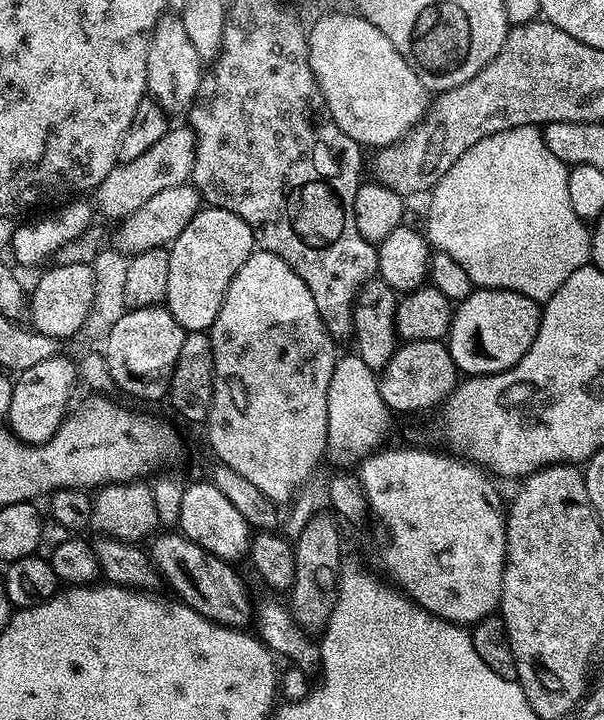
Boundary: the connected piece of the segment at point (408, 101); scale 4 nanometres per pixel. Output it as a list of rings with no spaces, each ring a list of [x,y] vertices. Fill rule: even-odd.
[[[332,12],[329,16],[320,16],[307,29],[308,61],[314,70],[316,80],[324,92],[330,114],[334,122],[347,136],[354,138],[361,146],[379,150],[387,144],[398,142],[407,136],[430,108],[430,92],[416,76],[416,71],[404,61],[400,51],[363,15],[351,16],[348,12]]]

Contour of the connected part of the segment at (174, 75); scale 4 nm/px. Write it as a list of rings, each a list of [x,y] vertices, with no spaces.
[[[164,14],[153,30],[149,42],[149,53],[146,54],[146,89],[147,95],[156,100],[169,114],[187,113],[196,101],[202,79],[202,59],[195,50],[192,41],[183,25],[181,17]]]

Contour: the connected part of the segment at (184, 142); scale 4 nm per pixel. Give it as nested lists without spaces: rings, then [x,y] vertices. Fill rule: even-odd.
[[[183,126],[184,128],[176,128],[173,127],[171,130],[169,130],[166,135],[161,138],[158,142],[154,142],[154,146],[150,146],[150,150],[146,150],[146,154],[142,154],[142,158],[134,158],[134,162],[126,162],[125,164],[117,163],[115,168],[112,168],[110,170],[110,174],[106,174],[106,178],[103,180],[103,182],[100,183],[99,188],[95,189],[94,197],[96,196],[95,203],[98,205],[100,203],[100,208],[102,211],[105,212],[106,215],[109,216],[110,219],[116,220],[115,222],[123,221],[124,217],[130,215],[130,213],[138,210],[140,206],[144,202],[147,202],[154,196],[154,194],[159,194],[162,192],[162,190],[167,190],[170,187],[178,187],[180,185],[183,185],[185,181],[189,179],[192,175],[192,167],[194,166],[194,162],[196,161],[196,134],[192,131],[191,127]]]

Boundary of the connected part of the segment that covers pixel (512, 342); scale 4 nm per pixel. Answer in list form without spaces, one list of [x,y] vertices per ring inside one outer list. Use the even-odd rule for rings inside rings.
[[[476,288],[465,300],[455,305],[446,343],[457,369],[465,377],[493,376],[510,370],[525,359],[523,356],[531,350],[532,343],[540,336],[541,323],[542,308],[537,301],[505,288]]]

